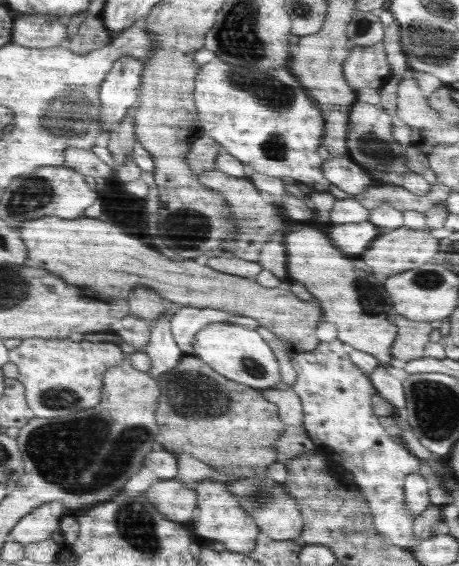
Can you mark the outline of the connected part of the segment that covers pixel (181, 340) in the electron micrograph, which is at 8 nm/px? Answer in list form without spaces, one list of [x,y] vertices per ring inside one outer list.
[[[182,306],[169,321],[169,326],[179,350],[183,356],[189,356],[193,350],[194,336],[204,326],[213,323],[228,322],[250,329],[257,329],[260,324],[254,318],[243,314],[233,314],[224,310],[204,309]]]

